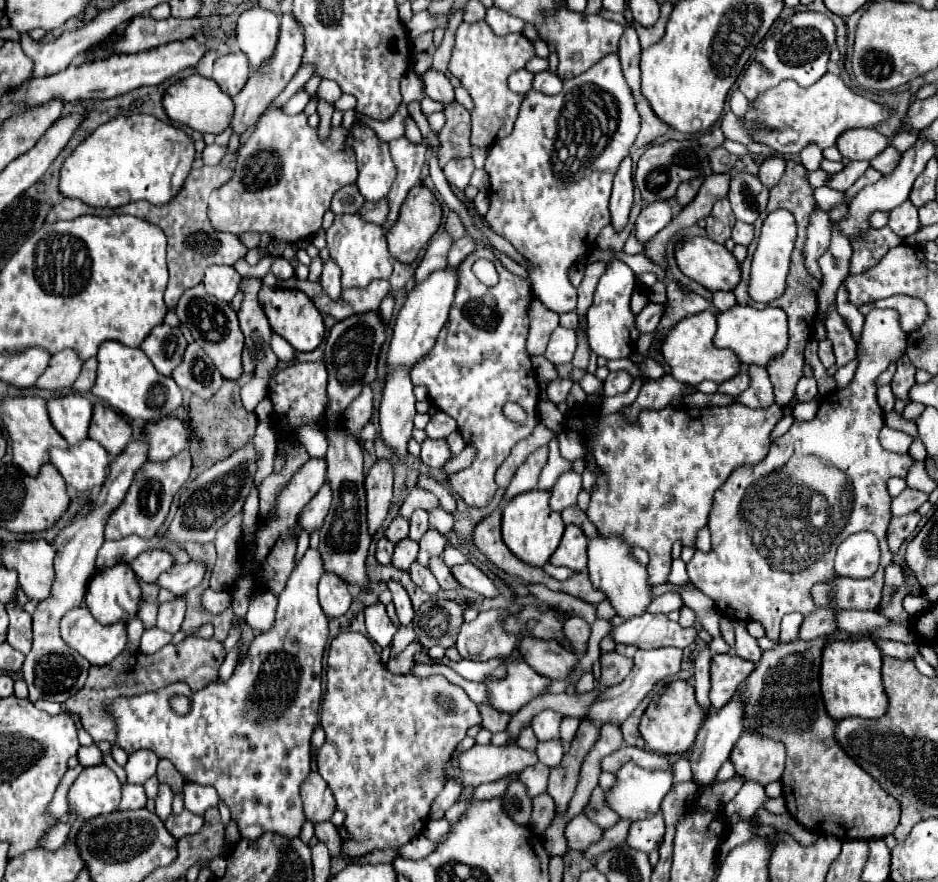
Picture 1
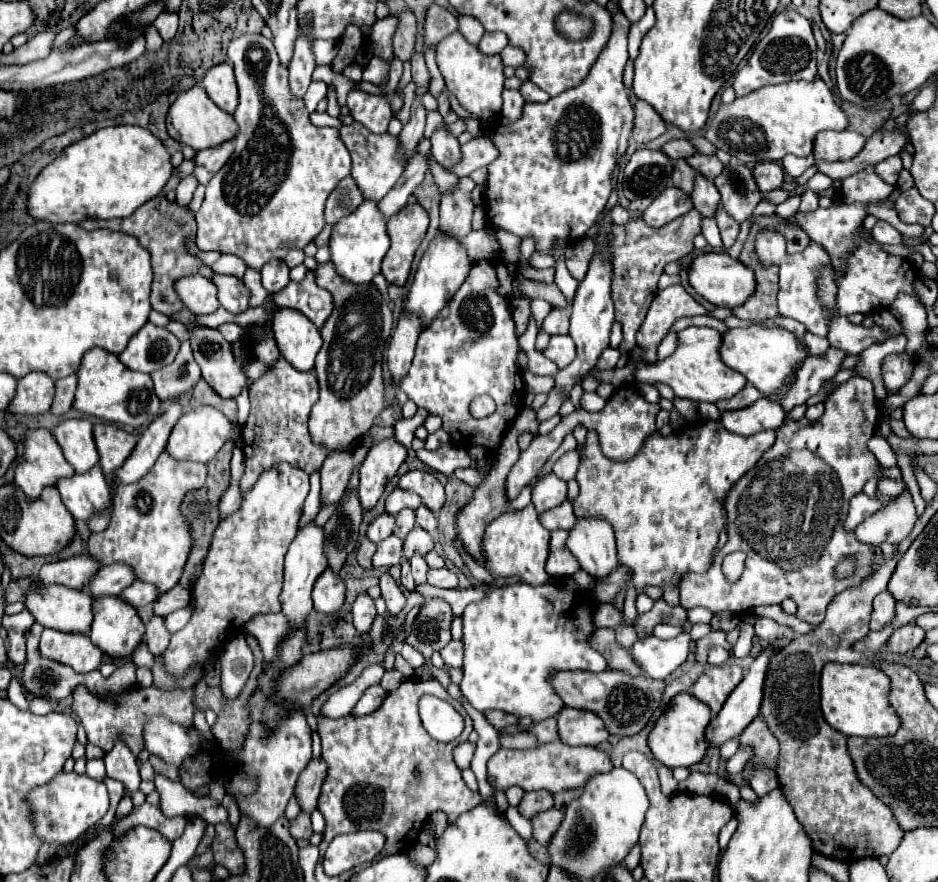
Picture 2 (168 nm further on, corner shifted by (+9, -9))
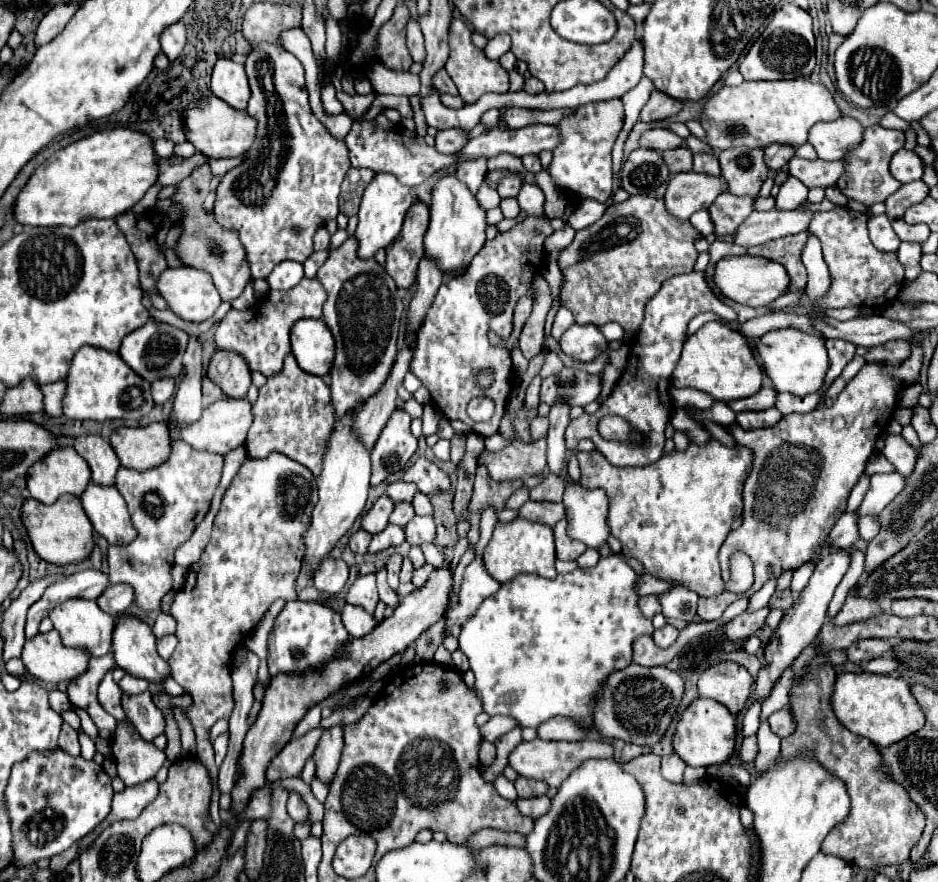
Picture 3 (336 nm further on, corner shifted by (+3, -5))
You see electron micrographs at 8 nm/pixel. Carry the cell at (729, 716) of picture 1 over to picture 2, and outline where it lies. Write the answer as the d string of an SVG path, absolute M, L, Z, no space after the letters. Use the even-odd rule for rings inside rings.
M778 638L778 642L768 644L768 646L754 658L754 662L750 664L750 668L748 668L744 680L742 680L742 682L734 688L734 692L728 696L724 708L712 718L712 722L710 722L708 730L706 730L706 740L708 740L710 746L722 746L726 740L730 740L730 738L734 738L734 736L740 736L742 730L758 716L758 710L760 710L760 706L762 706L762 690L764 690L764 680L766 680L766 670L768 670L768 666L770 666L770 658L772 658L778 650L782 650L782 646L786 646L786 642L788 642L788 640Z

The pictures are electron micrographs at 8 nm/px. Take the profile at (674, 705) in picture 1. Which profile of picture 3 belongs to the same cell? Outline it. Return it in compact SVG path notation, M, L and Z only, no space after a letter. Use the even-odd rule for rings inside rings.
M696 698L686 706L682 712L682 718L678 720L676 734L672 738L674 752L688 764L688 766L712 766L712 764L724 764L732 752L734 752L734 736L736 736L736 720L728 712L726 706L722 706L716 700Z

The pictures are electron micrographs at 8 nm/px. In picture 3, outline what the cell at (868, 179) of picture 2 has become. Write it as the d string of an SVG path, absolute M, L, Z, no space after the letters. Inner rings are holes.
M878 124L868 126L864 130L862 144L856 150L852 150L852 154L846 154L848 170L844 172L844 178L840 178L840 182L836 182L836 186L842 190L842 194L846 198L862 202L868 208L874 206L874 204L878 204L878 202L884 202L890 194L894 194L902 186L896 178L892 178L892 174L888 170L890 158L902 146L904 146L904 132L900 132L900 130L888 130L888 128L882 128Z

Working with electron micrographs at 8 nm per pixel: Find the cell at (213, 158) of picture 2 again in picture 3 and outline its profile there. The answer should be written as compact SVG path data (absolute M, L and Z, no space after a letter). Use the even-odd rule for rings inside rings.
M196 152L196 154L190 156L190 158L172 156L172 158L168 158L168 160L160 160L160 162L158 162L158 166L160 166L158 184L170 186L170 184L182 182L184 178L188 178L188 176L192 174L194 168L198 168L198 166L202 166L202 164L208 164L208 156L204 156L202 152Z

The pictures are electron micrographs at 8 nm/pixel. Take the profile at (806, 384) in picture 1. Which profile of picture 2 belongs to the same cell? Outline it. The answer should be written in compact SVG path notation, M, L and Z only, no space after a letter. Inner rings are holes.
M828 348L822 356L810 356L810 358L806 358L806 362L802 364L802 368L798 370L794 386L784 396L778 396L776 402L786 412L790 412L794 406L804 404L810 396L814 396L822 388L822 384L826 380L834 378L836 372L840 372L842 362L844 362L846 356L848 354L842 354L842 350Z

